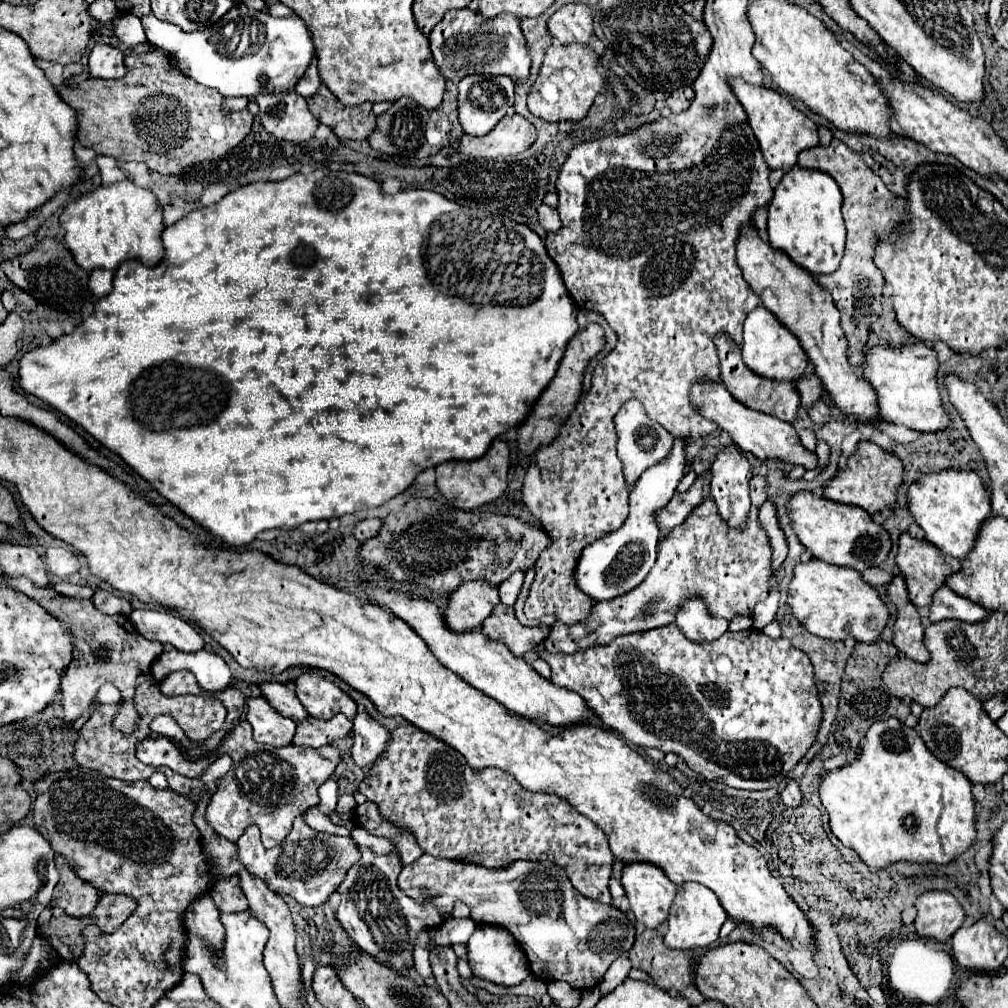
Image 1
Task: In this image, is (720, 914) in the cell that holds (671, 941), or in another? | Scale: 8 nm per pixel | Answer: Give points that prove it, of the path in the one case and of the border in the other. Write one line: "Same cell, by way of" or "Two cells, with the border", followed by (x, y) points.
Same cell, by way of (679, 939)

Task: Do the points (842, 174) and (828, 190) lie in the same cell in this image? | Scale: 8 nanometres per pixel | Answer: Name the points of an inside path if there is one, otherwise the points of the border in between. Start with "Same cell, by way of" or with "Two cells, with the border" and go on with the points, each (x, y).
Two cells, with the border (799, 166), (804, 169), (818, 170), (832, 177), (842, 192), (843, 205), (841, 212), (847, 229), (847, 239), (844, 256), (840, 266), (835, 270)

